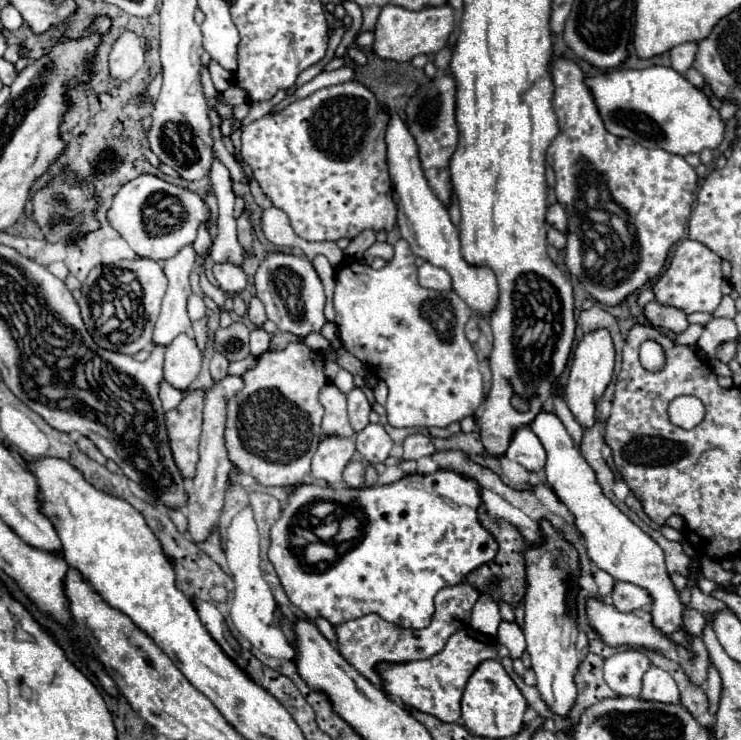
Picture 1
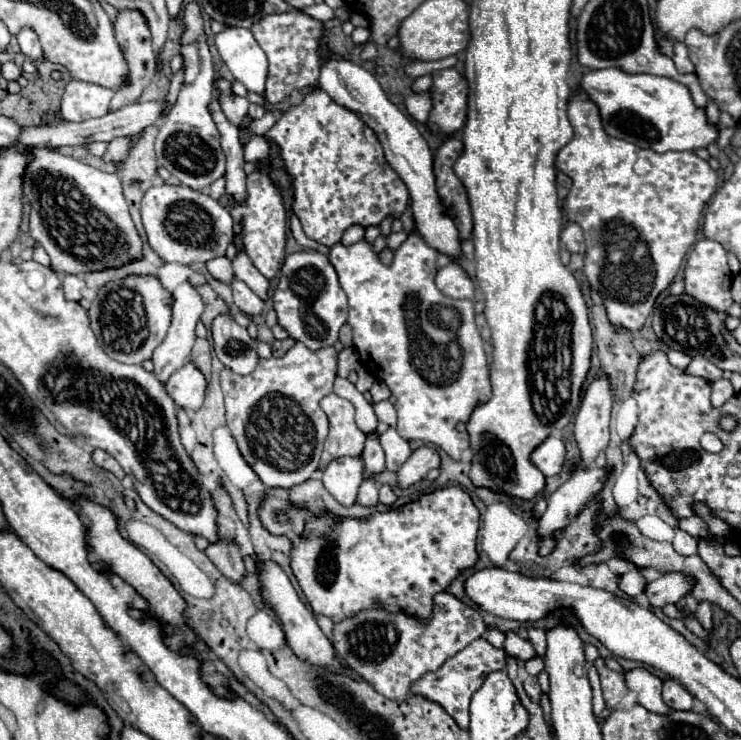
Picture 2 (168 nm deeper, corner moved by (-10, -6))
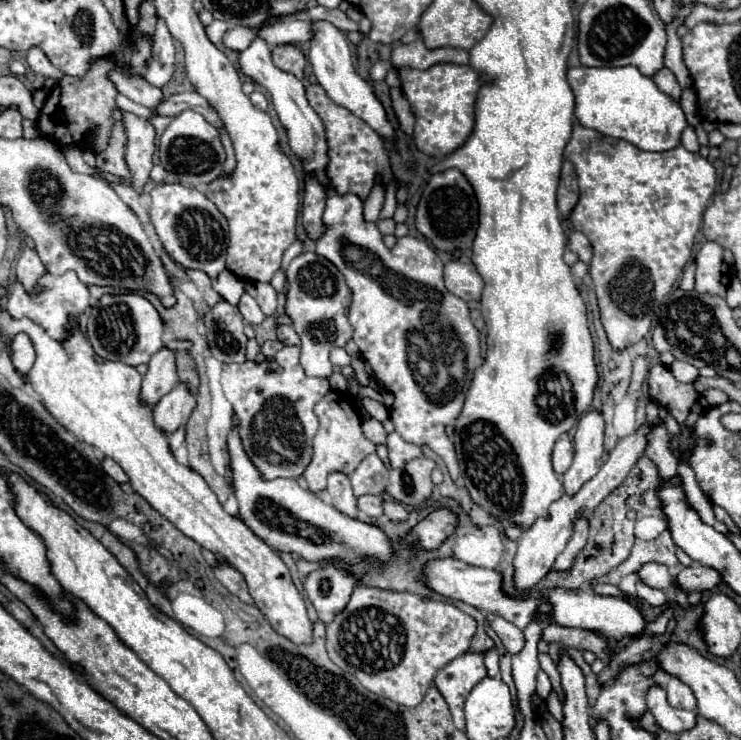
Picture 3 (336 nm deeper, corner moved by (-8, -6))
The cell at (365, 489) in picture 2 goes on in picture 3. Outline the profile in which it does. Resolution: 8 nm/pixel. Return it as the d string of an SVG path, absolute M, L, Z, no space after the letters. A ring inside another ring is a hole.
M361 496L359 500L359 510L371 520L377 520L383 516L383 498L381 496Z

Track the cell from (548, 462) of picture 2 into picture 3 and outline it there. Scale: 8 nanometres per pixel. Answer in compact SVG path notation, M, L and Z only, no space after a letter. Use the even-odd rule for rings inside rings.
M563 434L553 448L553 468L557 474L565 474L571 462L573 462L573 444L569 436Z

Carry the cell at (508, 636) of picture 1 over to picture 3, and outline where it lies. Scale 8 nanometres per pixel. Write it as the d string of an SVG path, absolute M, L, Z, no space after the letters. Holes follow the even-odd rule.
M539 670L539 674L537 674L537 696L539 696L541 700L547 700L549 694L551 694L549 676L547 676L543 670Z

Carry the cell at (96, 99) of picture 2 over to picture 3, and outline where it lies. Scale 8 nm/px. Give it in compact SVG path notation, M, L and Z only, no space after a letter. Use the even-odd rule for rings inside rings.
M37 48L29 50L29 52L27 52L27 56L25 56L25 60L27 60L29 68L31 68L35 74L43 74L43 76L53 78L53 80L61 78L61 74L63 74L61 70L57 70L57 68L55 68L47 58L45 58L43 50L37 50Z

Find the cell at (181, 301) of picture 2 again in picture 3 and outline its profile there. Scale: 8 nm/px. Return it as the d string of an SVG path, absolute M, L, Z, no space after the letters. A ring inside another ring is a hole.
M161 348L149 362L149 372L143 376L139 398L143 404L155 406L177 384L179 384L179 378L175 368L175 354L167 348Z

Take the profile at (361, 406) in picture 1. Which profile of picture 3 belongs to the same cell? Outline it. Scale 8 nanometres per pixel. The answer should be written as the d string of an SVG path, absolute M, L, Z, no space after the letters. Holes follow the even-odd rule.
M371 454L351 474L351 488L357 498L363 494L383 494L387 488L387 480L389 468L385 468L385 464L377 454Z

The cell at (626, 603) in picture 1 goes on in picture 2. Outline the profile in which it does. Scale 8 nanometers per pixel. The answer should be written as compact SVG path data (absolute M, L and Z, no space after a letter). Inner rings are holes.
M671 572L671 574L663 574L661 578L649 582L645 586L645 596L651 606L663 608L667 604L677 604L679 598L689 594L691 586L693 586L691 578L679 572Z

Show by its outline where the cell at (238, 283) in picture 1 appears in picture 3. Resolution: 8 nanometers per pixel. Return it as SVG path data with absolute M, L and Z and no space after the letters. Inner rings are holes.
M243 294L241 302L239 302L239 312L243 314L243 318L249 322L249 324L261 324L265 320L265 314L261 312L259 304L249 296L249 294Z

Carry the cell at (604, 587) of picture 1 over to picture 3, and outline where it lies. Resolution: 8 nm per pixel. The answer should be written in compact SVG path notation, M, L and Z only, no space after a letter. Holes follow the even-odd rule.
M649 562L645 564L639 572L639 578L651 586L651 588L659 588L659 590L667 590L675 584L675 578L671 576L669 568L665 564L657 564L657 562Z

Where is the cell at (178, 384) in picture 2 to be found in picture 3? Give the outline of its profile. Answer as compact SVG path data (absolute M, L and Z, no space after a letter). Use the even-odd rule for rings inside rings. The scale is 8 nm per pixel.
M177 384L153 410L155 426L165 432L173 434L177 428L183 428L189 414L193 412L193 394L187 390L185 384Z

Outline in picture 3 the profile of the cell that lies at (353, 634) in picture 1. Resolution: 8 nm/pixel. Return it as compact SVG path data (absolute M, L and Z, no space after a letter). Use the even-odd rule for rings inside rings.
M357 586L345 610L327 624L327 654L367 690L413 708L425 698L435 674L469 650L475 628L475 620L453 604L411 592Z

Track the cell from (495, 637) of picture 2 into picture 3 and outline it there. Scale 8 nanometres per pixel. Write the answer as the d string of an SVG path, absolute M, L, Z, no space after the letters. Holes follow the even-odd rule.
M491 650L487 656L485 656L485 666L487 666L487 674L491 678L495 678L499 674L499 658L497 658L497 652Z

